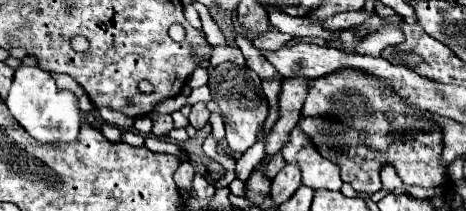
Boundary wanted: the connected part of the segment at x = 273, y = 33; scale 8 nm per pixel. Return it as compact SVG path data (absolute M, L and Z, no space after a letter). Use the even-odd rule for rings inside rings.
M268 30L268 32L264 32L264 34L260 34L260 36L254 38L254 46L256 46L256 48L264 46L266 50L268 50L268 48L276 50L276 46L280 46L280 42L290 42L290 40L292 40L292 38L288 38L288 34L280 34L278 30Z

